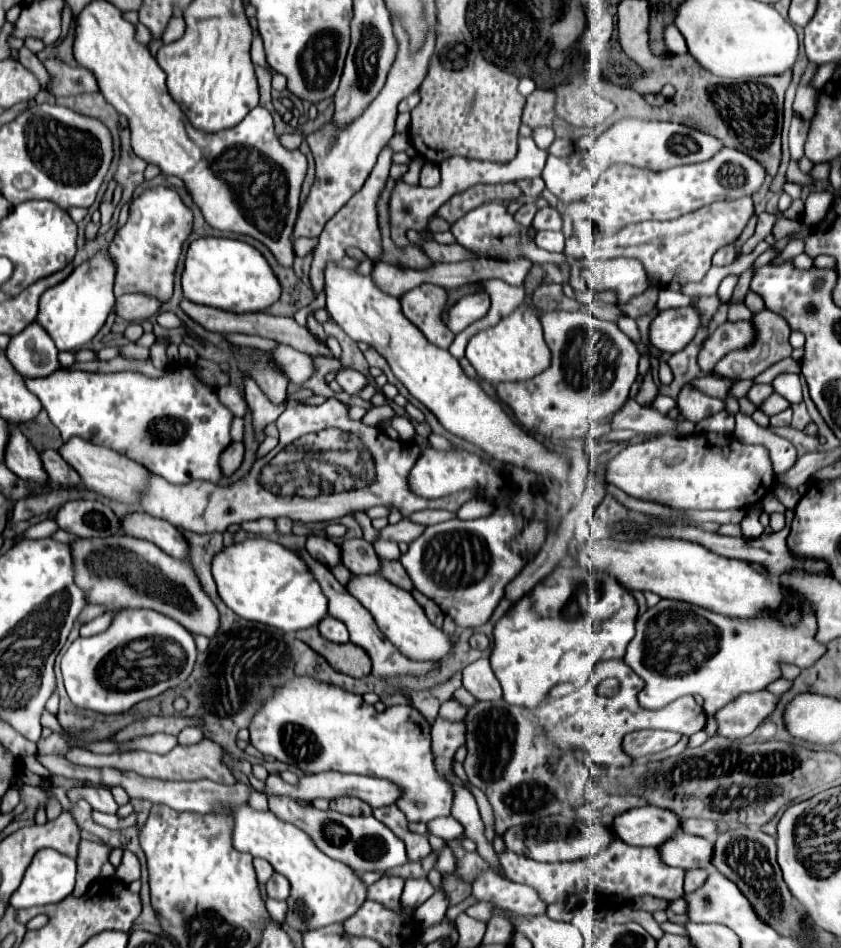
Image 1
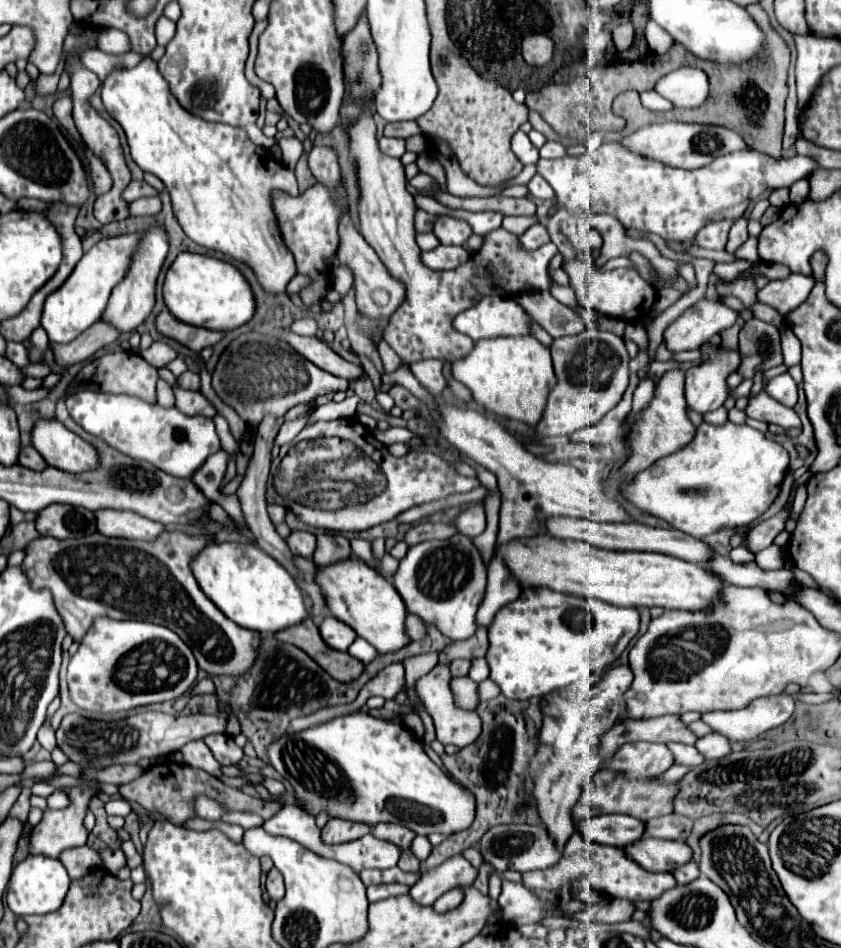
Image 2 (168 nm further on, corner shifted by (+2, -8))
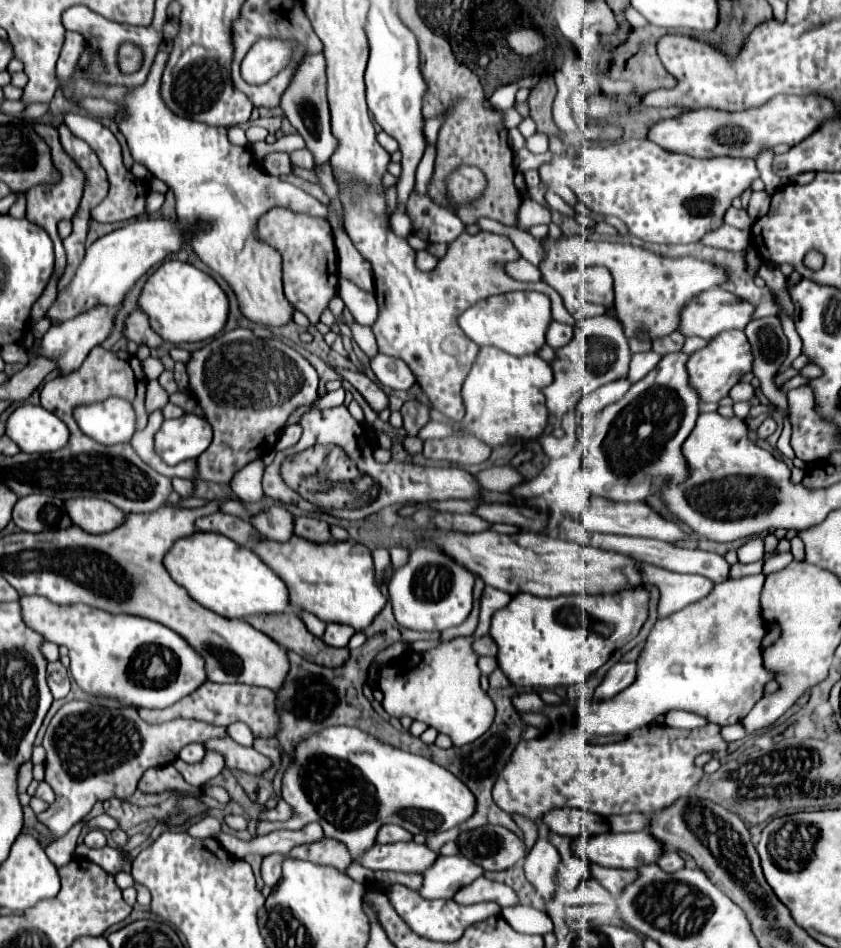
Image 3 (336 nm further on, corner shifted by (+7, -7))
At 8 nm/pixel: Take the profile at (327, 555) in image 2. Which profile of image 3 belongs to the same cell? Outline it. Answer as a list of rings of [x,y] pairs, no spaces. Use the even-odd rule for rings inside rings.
[[[296,517],[296,535],[312,543],[332,541],[330,525],[326,521],[318,521],[312,517]]]

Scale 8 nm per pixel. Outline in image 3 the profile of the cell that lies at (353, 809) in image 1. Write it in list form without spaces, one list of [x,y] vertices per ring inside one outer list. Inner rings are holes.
[[[320,839],[316,843],[308,843],[308,845],[296,845],[292,851],[290,851],[290,857],[296,857],[296,859],[306,859],[306,861],[316,861],[318,865],[332,865],[340,871],[344,871],[352,859],[350,859],[350,853],[348,853],[348,847],[338,841],[338,839]]]

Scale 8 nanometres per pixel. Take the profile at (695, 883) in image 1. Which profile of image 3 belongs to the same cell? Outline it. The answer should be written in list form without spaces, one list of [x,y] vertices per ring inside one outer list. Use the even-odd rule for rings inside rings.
[[[666,851],[664,857],[660,857],[658,865],[660,865],[660,869],[674,873],[674,871],[680,871],[684,867],[684,859],[676,851]]]

